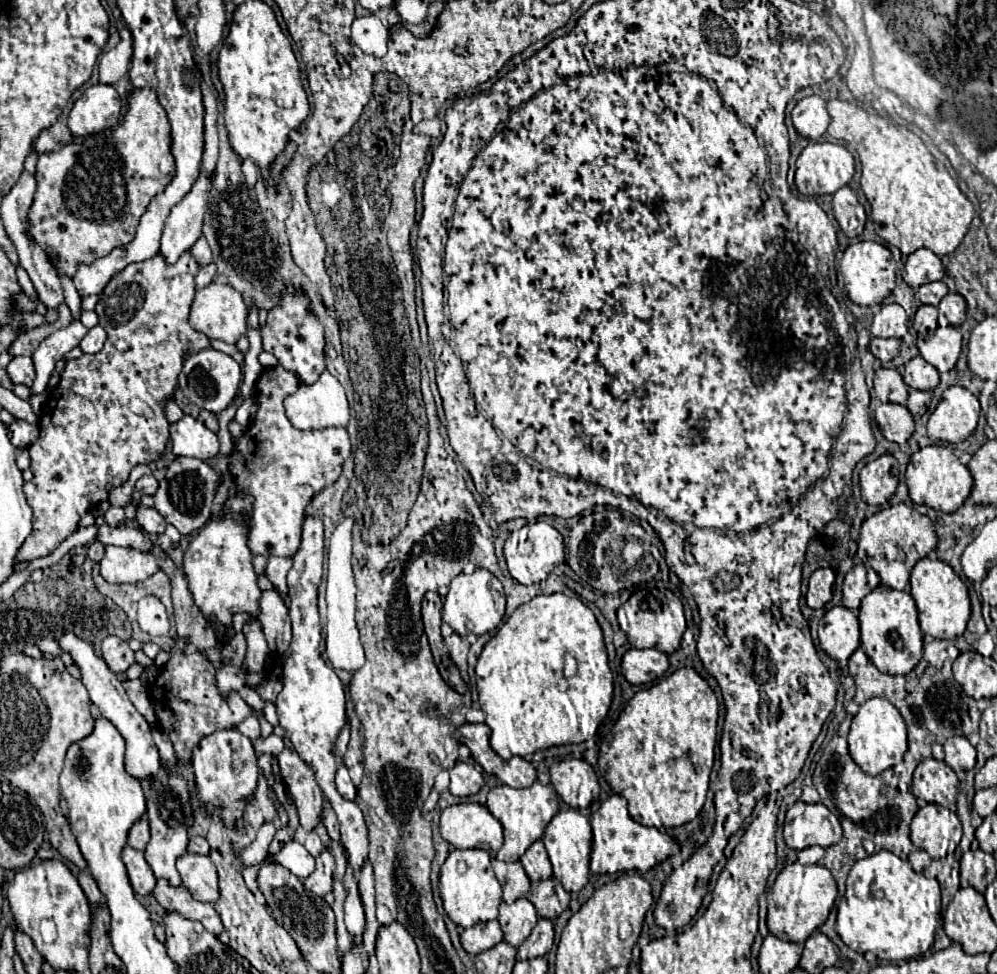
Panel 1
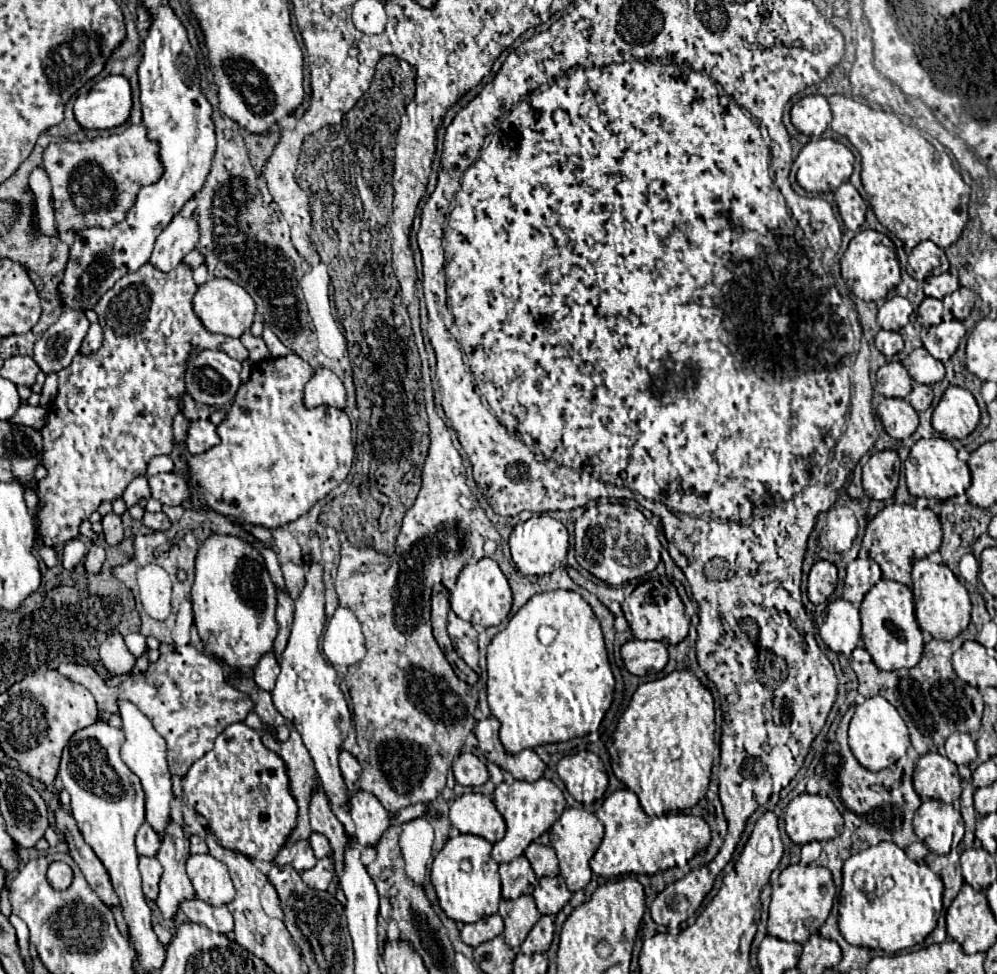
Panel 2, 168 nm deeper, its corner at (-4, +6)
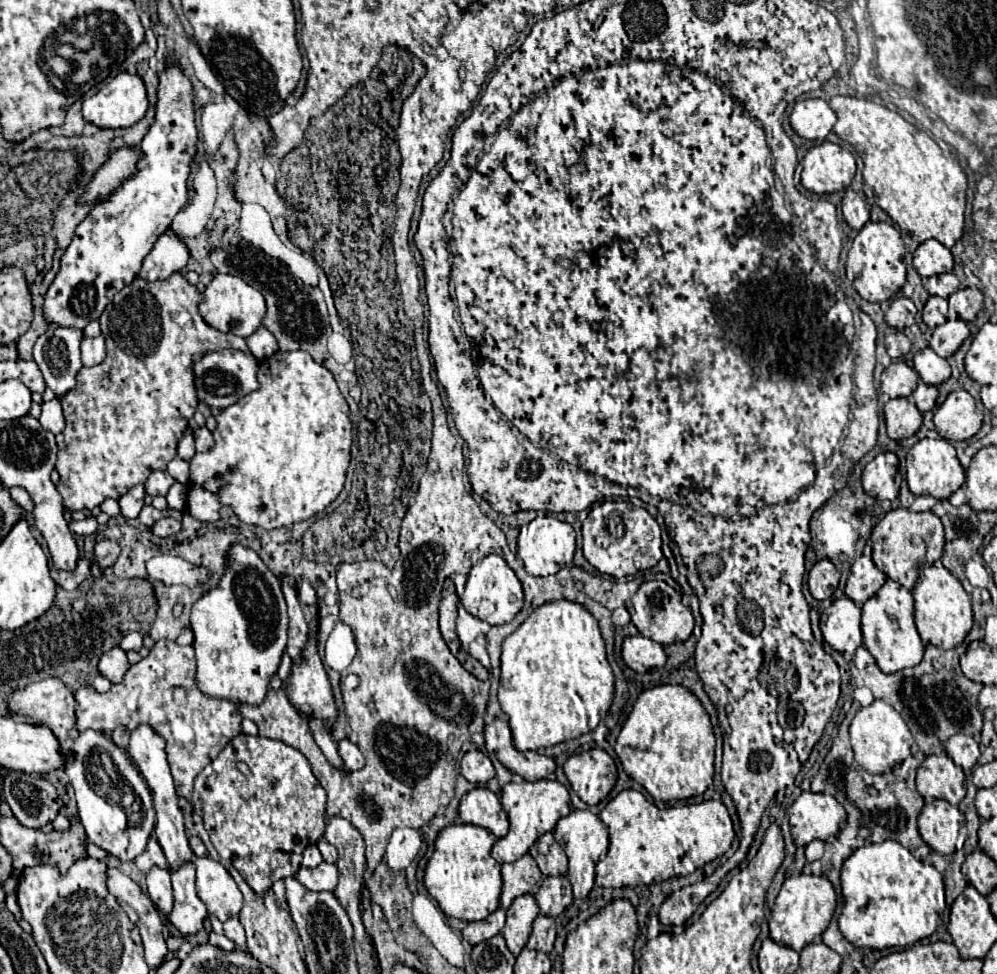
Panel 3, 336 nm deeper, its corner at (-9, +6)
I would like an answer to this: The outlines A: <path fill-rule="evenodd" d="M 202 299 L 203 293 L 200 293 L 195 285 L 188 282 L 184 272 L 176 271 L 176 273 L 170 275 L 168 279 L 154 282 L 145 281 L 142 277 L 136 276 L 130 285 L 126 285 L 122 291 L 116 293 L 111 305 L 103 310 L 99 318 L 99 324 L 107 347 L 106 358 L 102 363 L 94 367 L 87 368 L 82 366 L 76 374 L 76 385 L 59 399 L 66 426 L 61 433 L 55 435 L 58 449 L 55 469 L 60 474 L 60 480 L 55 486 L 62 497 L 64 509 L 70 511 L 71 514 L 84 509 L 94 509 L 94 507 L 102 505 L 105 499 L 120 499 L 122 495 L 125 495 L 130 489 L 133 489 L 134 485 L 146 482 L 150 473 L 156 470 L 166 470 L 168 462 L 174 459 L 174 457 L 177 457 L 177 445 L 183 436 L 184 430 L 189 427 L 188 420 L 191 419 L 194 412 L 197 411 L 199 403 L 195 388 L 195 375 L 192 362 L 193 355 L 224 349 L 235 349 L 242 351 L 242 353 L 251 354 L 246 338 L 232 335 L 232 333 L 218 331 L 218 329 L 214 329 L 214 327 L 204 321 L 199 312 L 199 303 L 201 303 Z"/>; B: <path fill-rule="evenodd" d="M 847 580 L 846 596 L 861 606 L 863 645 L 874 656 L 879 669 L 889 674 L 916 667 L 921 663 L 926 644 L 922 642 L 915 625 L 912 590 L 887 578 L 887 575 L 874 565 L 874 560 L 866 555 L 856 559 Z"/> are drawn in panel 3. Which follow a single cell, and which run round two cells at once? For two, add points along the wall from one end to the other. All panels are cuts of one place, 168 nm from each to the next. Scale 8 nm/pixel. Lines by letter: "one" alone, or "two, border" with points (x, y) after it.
A: one
B: two, border (887, 578), (875, 592), (862, 606)

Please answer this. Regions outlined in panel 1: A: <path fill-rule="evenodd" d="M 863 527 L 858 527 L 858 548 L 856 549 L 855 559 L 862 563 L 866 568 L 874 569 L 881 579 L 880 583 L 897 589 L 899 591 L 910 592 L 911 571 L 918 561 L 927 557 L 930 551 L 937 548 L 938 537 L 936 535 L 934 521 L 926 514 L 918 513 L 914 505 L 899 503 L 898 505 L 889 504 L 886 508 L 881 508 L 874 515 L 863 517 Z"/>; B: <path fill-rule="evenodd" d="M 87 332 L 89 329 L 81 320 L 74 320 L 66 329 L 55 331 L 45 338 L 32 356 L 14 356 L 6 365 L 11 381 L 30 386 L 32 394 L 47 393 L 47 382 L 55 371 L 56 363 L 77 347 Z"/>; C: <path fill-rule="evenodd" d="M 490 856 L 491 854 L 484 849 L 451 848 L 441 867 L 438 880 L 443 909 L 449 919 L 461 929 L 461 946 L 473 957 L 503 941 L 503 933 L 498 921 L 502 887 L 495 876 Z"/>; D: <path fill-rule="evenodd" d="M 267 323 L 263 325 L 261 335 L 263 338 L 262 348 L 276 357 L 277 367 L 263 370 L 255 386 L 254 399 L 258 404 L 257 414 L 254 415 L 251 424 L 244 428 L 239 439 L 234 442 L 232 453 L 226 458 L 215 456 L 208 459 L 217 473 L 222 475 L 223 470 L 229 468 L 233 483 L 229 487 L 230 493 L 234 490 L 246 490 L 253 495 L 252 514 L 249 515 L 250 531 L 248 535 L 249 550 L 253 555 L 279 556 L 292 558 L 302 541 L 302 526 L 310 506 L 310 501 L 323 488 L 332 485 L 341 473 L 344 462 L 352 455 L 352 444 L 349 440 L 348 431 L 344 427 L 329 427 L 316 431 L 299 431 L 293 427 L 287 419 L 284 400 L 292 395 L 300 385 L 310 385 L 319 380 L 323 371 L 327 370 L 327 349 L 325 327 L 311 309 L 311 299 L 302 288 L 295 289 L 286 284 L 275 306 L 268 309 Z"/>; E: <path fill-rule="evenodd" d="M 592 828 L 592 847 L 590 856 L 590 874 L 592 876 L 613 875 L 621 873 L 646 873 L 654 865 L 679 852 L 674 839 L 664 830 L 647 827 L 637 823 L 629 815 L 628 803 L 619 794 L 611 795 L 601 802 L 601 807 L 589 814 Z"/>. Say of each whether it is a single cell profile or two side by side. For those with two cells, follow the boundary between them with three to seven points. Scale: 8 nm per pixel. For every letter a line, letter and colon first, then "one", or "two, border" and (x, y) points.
A: one
B: two, border (32, 356), (35, 376), (30, 385)
C: two, border (497, 920), (477, 922), (461, 929)
D: two, border (278, 364), (291, 371), (298, 378), (300, 384)
E: one

